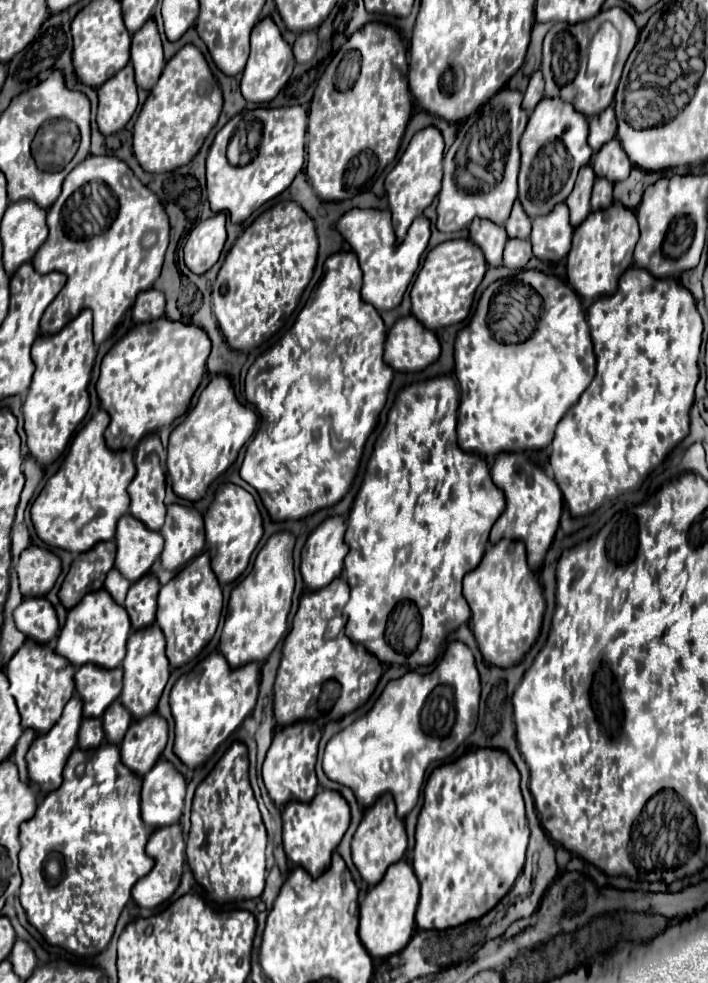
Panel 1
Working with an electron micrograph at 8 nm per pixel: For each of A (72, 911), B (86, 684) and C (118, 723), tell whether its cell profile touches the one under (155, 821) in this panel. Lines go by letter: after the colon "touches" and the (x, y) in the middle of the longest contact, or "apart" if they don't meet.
A: touches (140, 806)
B: apart
C: apart

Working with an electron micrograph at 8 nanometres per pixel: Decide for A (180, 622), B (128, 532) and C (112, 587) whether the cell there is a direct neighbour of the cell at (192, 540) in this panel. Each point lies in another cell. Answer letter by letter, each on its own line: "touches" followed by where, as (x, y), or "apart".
A: touches (190, 560)
B: touches (163, 544)
C: apart

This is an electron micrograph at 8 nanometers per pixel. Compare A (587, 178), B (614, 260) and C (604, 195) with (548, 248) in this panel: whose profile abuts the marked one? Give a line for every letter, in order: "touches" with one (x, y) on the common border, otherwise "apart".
A: touches (568, 215)
B: touches (570, 244)
C: apart

